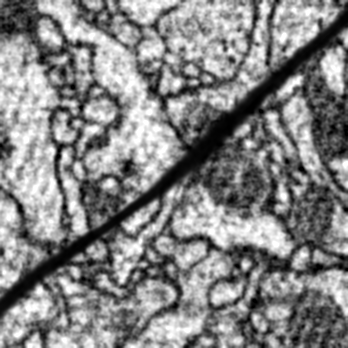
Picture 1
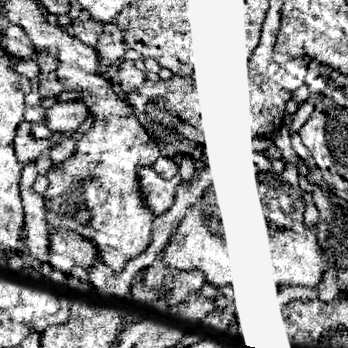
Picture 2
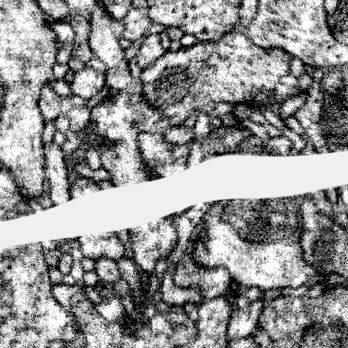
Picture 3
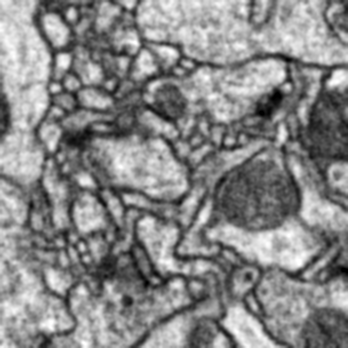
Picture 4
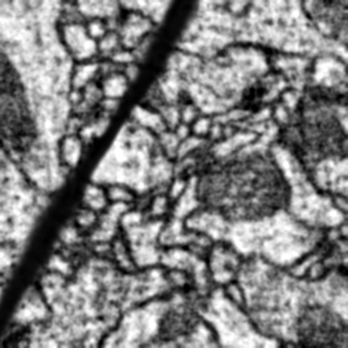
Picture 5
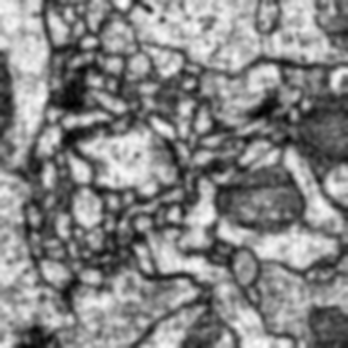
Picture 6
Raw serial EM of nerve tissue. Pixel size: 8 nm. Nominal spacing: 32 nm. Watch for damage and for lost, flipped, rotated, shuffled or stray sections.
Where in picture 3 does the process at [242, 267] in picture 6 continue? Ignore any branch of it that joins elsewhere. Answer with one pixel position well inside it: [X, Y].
[243, 323]

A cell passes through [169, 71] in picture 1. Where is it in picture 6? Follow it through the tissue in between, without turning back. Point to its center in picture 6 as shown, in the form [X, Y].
[137, 68]

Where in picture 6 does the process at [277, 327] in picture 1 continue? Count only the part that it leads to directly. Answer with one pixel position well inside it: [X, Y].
[338, 316]

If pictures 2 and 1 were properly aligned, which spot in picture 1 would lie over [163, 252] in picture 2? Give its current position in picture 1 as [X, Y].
[172, 220]

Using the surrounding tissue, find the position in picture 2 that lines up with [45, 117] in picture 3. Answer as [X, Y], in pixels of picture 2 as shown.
[22, 165]

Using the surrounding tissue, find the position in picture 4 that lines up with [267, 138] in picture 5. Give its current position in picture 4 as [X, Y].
[278, 143]

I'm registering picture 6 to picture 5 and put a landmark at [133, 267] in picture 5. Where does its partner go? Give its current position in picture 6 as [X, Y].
[156, 275]

